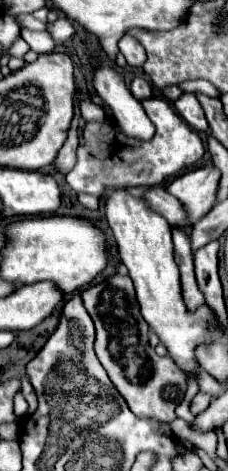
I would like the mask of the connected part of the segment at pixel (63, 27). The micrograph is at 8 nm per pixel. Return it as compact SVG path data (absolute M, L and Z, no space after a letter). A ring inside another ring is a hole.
M58 17L54 23L48 25L48 33L56 43L64 43L74 33L74 27L66 17Z

